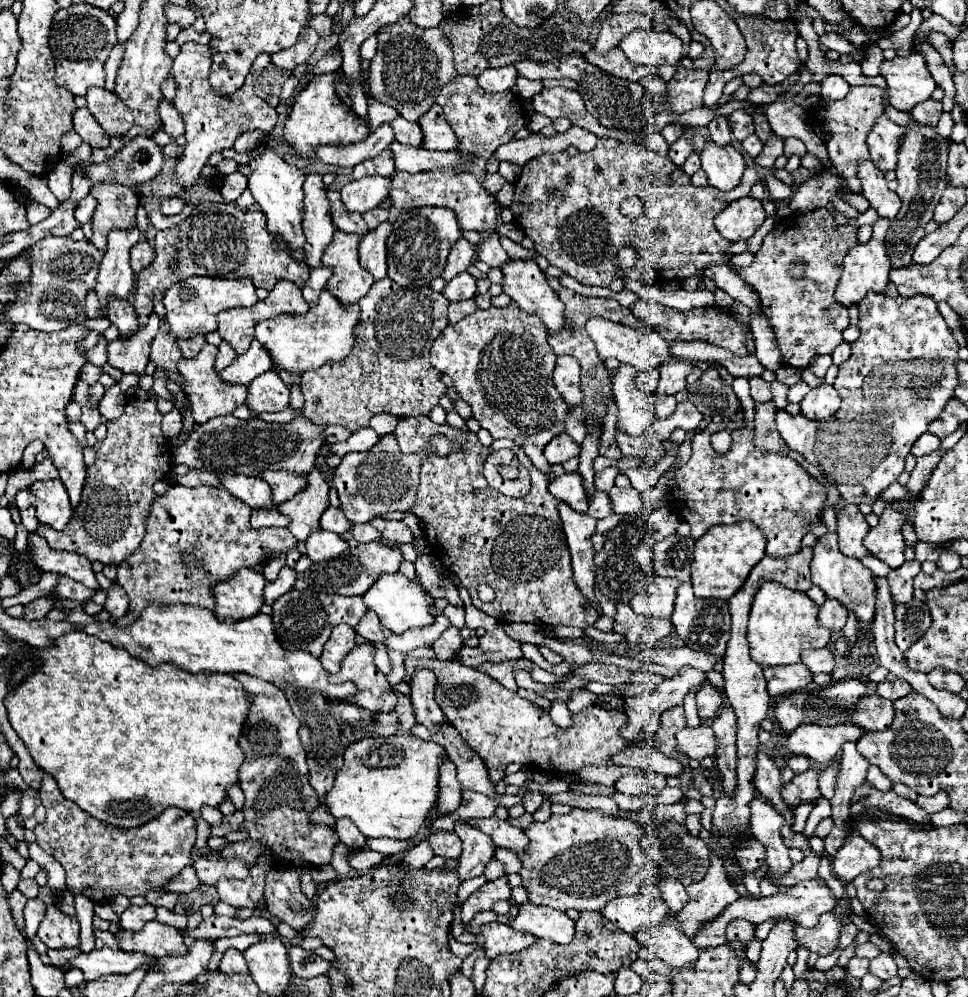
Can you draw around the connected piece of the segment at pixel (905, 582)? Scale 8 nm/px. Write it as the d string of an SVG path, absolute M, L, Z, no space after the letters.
M906 561L902 567L898 567L886 575L888 585L890 585L890 595L896 605L912 601L912 579L918 573L920 573L920 563Z

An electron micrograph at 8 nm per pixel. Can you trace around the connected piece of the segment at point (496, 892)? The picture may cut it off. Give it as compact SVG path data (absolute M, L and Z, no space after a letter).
M498 877L496 881L486 881L476 893L468 897L468 901L462 905L462 923L468 925L476 913L492 909L492 905L500 899L510 899L510 887L506 877Z

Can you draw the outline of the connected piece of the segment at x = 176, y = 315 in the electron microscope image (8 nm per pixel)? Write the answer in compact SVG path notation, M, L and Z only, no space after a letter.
M190 277L186 281L174 283L164 295L166 319L170 323L170 333L178 339L192 339L200 333L210 333L218 329L216 315L232 307L252 307L258 301L256 287L252 279L220 279L220 277Z

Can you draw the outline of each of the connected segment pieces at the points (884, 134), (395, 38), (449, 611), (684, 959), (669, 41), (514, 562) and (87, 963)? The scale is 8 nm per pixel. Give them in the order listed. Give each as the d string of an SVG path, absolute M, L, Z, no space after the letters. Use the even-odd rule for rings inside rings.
M882 115L880 121L876 121L872 131L868 133L866 143L868 143L870 159L882 173L896 169L896 163L898 163L896 155L898 155L904 133L906 133L904 127L892 123L886 115Z
M404 17L378 31L378 49L370 65L372 97L398 111L408 121L418 121L436 101L438 91L456 77L452 45L440 29L420 29Z
M444 607L442 613L450 619L450 625L454 625L456 629L466 627L466 623L464 623L464 609L460 609L460 607Z
M658 925L652 929L638 929L634 937L640 945L652 947L656 957L670 967L686 967L698 959L696 945L676 927Z
M636 29L628 33L618 47L628 61L640 65L678 65L682 59L682 41L674 33Z
M406 417L400 419L396 431L394 431L400 451L402 453L420 453L426 451L428 439L434 435L448 437L450 441L460 441L462 449L450 455L436 455L428 453L422 459L420 467L420 483L418 483L418 493L416 501L412 505L412 513L422 521L424 525L424 537L428 541L428 547L432 549L430 553L442 561L442 565L454 573L460 583L470 591L472 605L480 611L484 611L490 617L496 617L500 621L518 621L518 623L534 623L534 625L572 625L572 627L592 627L598 619L596 609L584 599L584 595L578 591L572 579L572 567L570 567L570 553L568 545L562 533L562 521L558 515L558 501L548 493L548 483L550 475L540 473L536 467L532 467L534 477L532 477L532 489L528 495L520 499L504 497L496 489L492 489L482 473L482 465L486 457L492 451L498 451L506 447L506 439L494 441L490 447L482 447L478 437L474 433L458 431L448 425L436 425L430 421L430 417ZM480 583L486 583L494 589L496 599L492 603L482 603L478 599L476 587Z
M102 947L90 953L80 953L72 957L64 969L80 969L86 981L92 981L112 973L132 973L132 969L142 967L150 959L152 957L146 957L142 953L124 953L120 949Z

